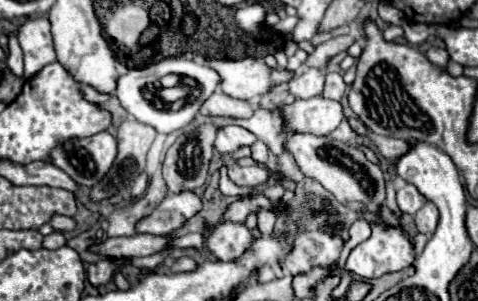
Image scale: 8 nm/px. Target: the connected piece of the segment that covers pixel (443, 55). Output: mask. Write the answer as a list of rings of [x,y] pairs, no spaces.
[[[431,47],[427,49],[427,59],[433,63],[433,65],[439,65],[439,67],[445,67],[447,61],[449,61],[449,55],[443,47]]]

